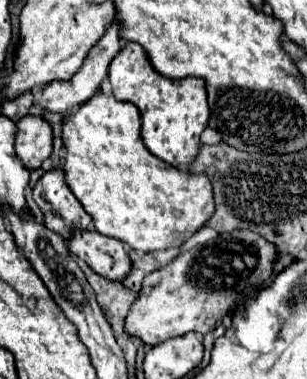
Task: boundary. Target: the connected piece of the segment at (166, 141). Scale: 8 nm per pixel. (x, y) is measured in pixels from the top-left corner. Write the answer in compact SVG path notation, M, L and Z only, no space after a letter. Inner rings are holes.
M128 43L108 67L112 95L130 101L140 109L142 141L146 149L172 167L188 167L200 149L200 133L208 125L208 101L204 81L198 77L166 79L154 73L146 53L136 43Z

